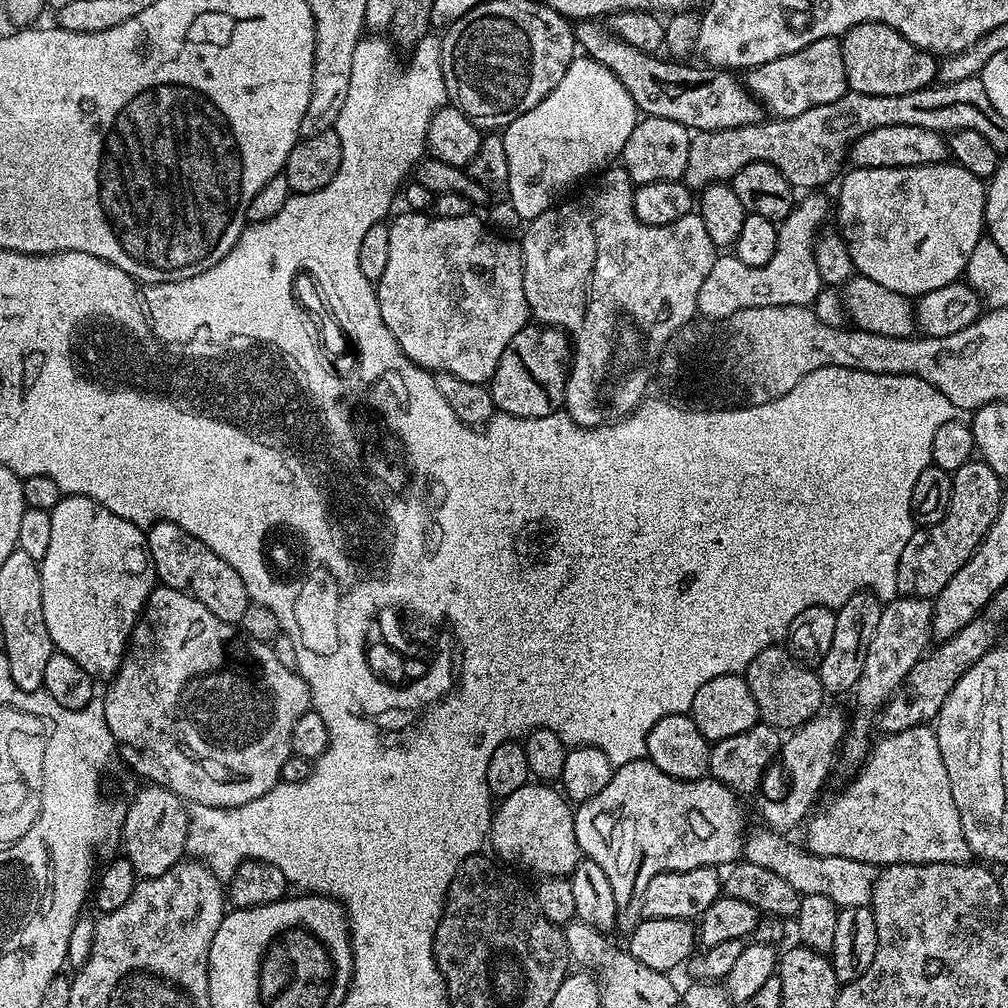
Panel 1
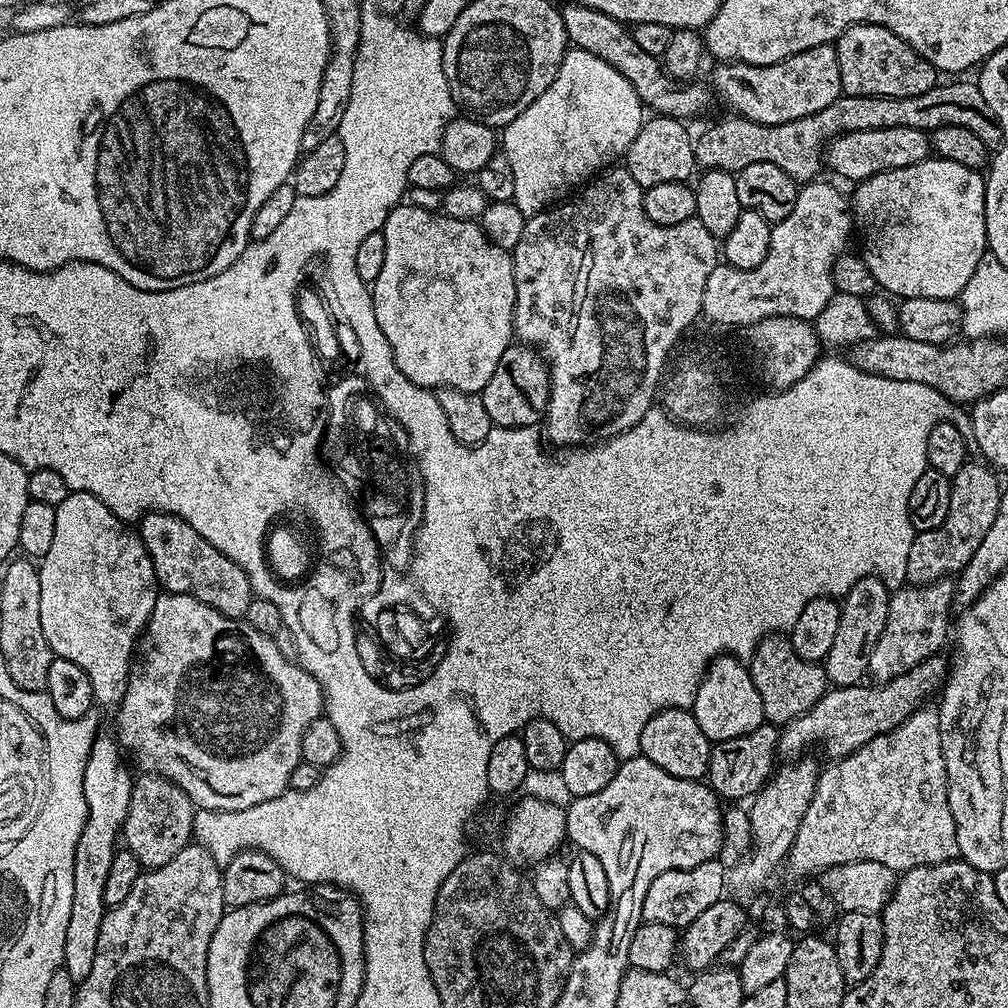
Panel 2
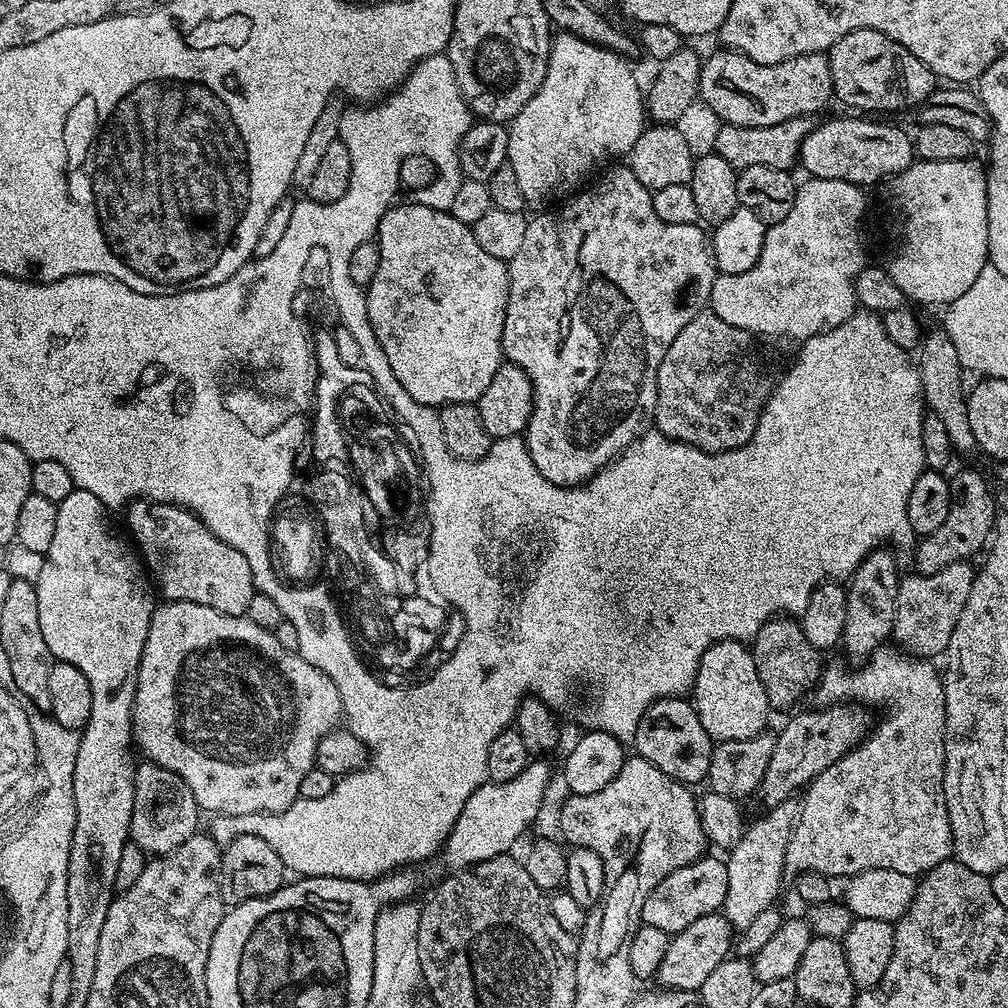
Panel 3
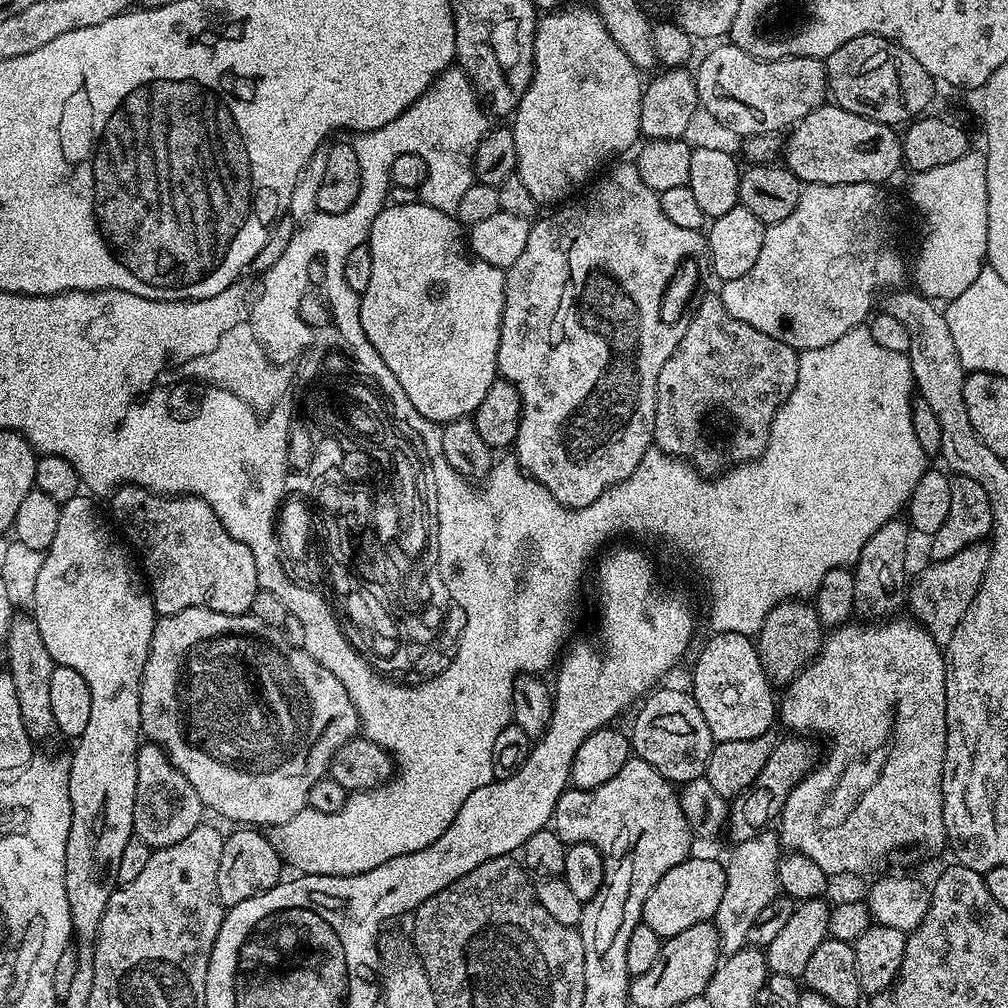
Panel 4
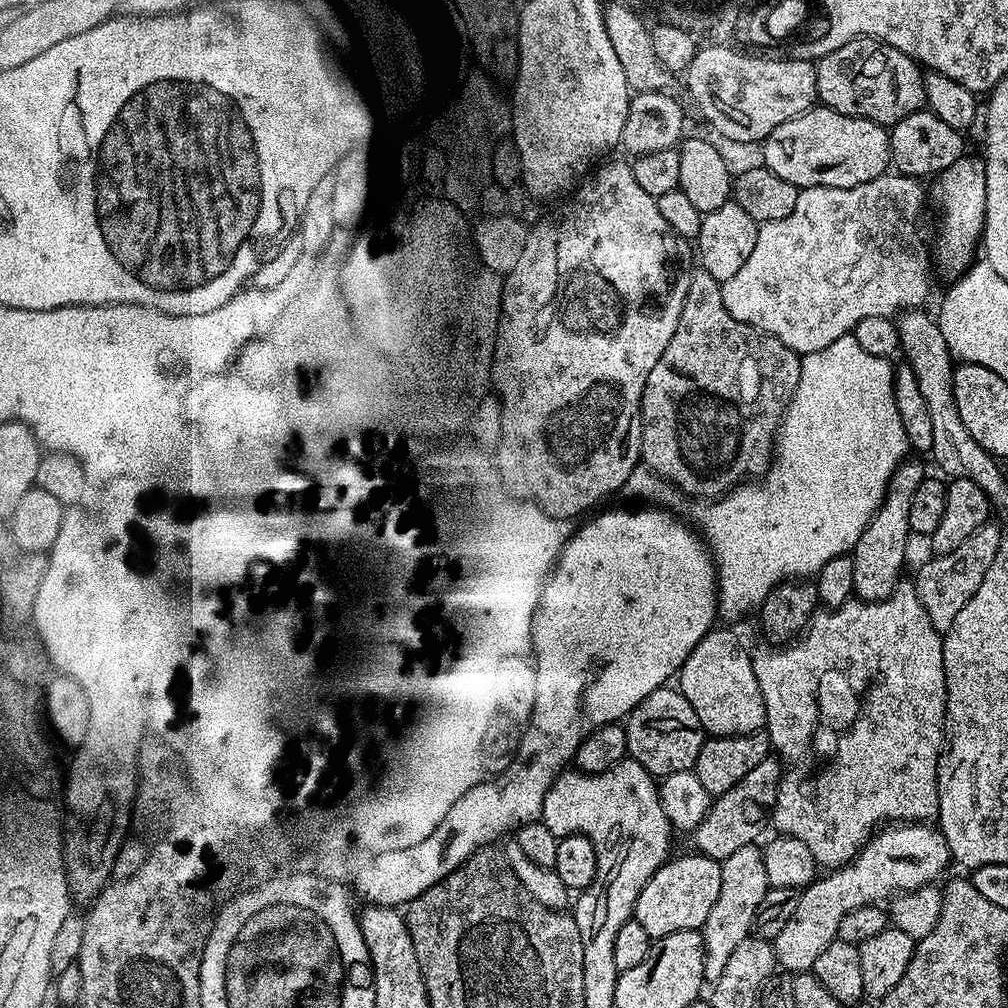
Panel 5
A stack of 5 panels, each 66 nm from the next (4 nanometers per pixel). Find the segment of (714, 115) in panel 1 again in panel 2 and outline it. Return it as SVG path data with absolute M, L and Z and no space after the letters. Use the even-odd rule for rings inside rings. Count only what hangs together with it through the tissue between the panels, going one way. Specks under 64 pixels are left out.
M579 2L563 5L560 13L569 45L586 50L586 54L595 54L602 58L602 62L610 62L610 66L614 66L614 70L618 70L618 74L622 74L622 78L634 86L645 109L688 122L691 116L702 115L714 101L713 89L707 83L681 82L668 75L663 63L657 57L646 54L646 50L642 50L642 46L638 46L632 37L631 31L622 22L610 18L610 14L602 14L602 10L590 10L590 6L582 6Z

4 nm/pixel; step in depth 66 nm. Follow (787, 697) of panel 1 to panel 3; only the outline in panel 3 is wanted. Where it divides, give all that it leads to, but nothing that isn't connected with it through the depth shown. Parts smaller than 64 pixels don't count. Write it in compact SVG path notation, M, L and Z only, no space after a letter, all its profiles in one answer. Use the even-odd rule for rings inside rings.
M773 618L767 620L751 641L754 666L758 666L758 678L766 688L769 709L795 709L804 695L813 691L814 685L822 675L821 653L806 642L806 634L800 628L796 618Z

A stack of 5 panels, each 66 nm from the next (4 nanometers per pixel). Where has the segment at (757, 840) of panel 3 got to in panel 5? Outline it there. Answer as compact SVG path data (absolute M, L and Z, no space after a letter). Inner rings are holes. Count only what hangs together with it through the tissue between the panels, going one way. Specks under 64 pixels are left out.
M756 844L742 846L742 850L734 850L726 859L720 861L722 870L722 890L718 890L718 902L714 902L714 910L710 910L710 918L706 918L704 933L704 979L709 985L715 985L722 978L722 970L730 959L730 954L753 931L756 916L764 905L769 890L764 865L763 851Z

